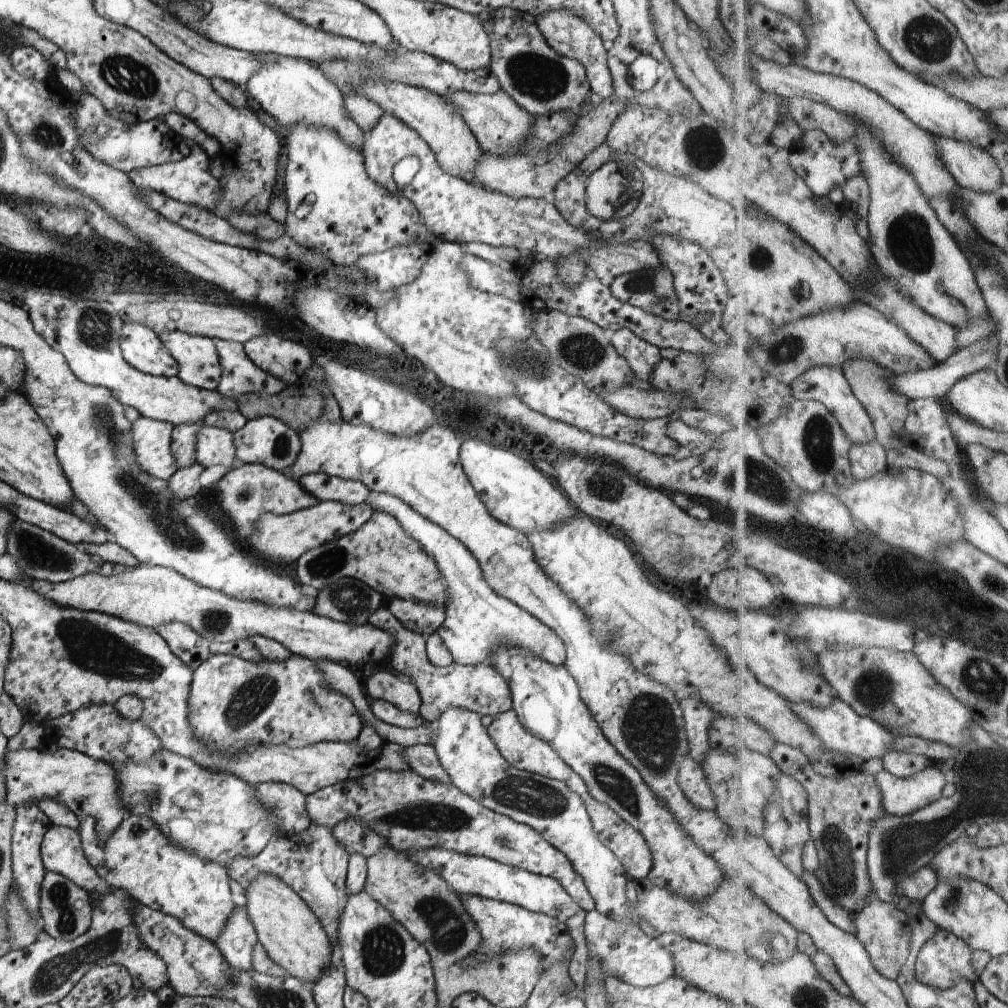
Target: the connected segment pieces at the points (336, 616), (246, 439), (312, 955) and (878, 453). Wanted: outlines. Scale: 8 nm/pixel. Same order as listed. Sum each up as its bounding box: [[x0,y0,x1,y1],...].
[[311,577,385,627],[232,415,300,471],[244,873,330,984],[851,440,888,481]]

